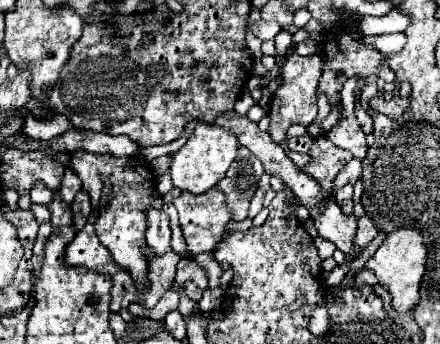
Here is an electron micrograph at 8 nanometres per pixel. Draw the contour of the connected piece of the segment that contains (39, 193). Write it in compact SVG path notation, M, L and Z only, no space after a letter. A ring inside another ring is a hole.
M36 182L36 184L32 186L32 190L30 190L30 198L32 198L32 202L36 202L36 204L50 204L50 200L52 200L52 190L46 188L42 182Z

